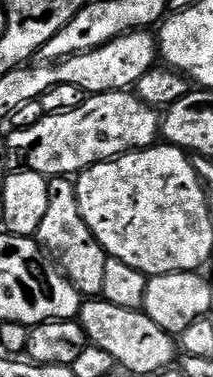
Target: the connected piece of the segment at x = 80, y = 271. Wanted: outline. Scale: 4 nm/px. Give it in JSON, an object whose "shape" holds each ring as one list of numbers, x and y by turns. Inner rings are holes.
{"shape":[[53,176,48,179,47,185,49,206,45,209,45,218,41,218,41,226,37,233,39,247,48,253,59,265,59,269,75,283,75,289,80,296,98,297,105,275,105,262,109,257,106,250,97,242,93,230,85,226,85,218,81,218,81,206,77,206,75,180,66,176]]}

